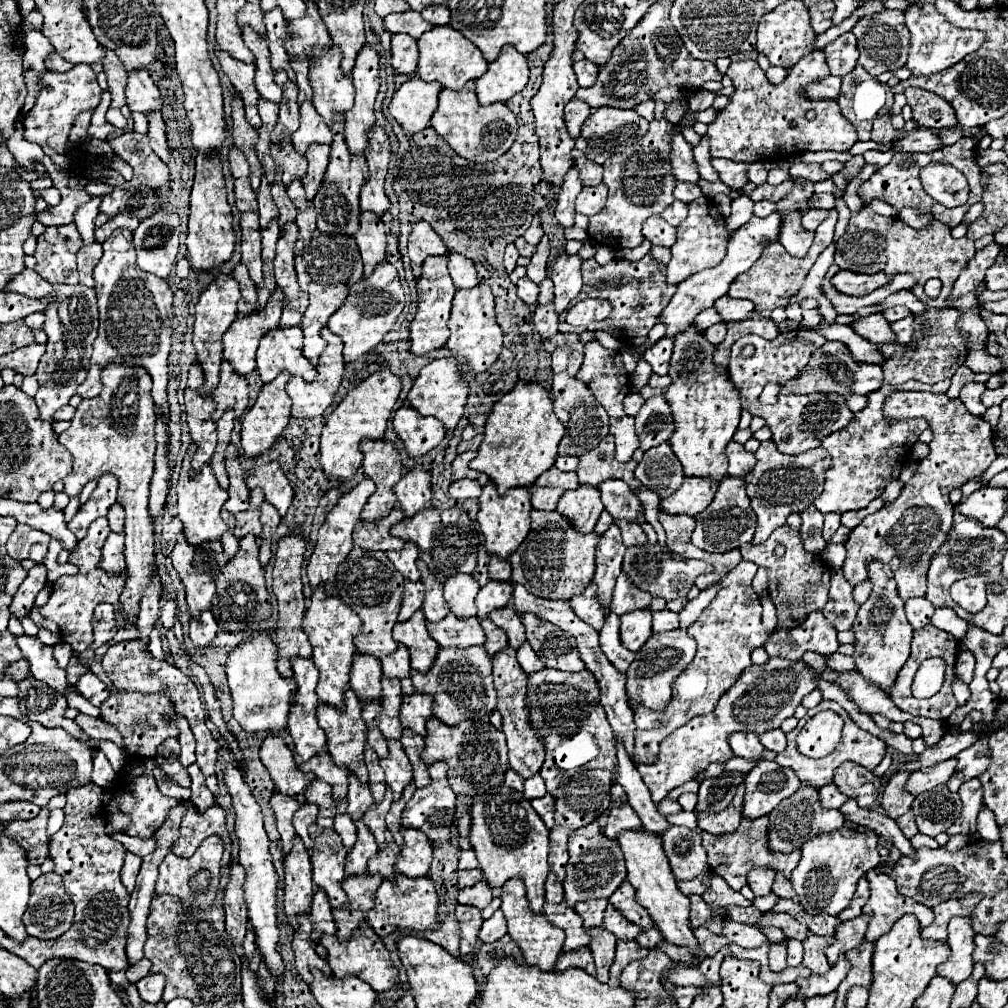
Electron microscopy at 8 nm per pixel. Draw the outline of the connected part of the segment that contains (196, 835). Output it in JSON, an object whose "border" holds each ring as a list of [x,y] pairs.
{"border":[[[184,801],[186,813],[180,823],[180,839],[174,841],[172,853],[178,857],[192,857],[198,849],[200,841],[218,833],[224,839],[224,845],[232,847],[228,831],[226,831],[226,811],[220,805],[212,805],[204,813],[200,813],[192,801]]]}

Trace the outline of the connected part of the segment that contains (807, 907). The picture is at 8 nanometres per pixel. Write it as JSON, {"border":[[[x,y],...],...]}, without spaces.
{"border":[[[846,821],[844,827],[834,833],[822,833],[806,841],[802,847],[802,859],[790,879],[804,911],[810,915],[838,915],[844,905],[850,903],[850,897],[854,897],[862,873],[880,863],[876,845],[878,837],[874,831],[850,821]]]}

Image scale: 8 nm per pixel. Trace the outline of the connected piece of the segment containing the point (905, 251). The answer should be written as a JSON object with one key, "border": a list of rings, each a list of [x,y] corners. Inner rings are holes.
{"border":[[[864,209],[850,217],[850,225],[846,233],[836,243],[836,259],[834,263],[840,269],[848,269],[854,273],[886,273],[886,277],[908,273],[916,279],[916,285],[910,289],[920,301],[928,303],[930,307],[946,307],[946,297],[950,295],[952,283],[958,279],[958,275],[968,267],[970,257],[974,257],[974,241],[954,239],[950,235],[950,227],[934,221],[930,229],[912,229],[898,217],[882,217],[876,215],[872,209]],[[930,277],[938,277],[942,281],[942,291],[936,299],[930,299],[924,293],[924,283]]]}

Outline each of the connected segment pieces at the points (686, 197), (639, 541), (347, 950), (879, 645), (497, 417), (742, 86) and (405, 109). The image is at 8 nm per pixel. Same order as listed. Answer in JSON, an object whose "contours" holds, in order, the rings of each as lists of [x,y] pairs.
{"contours":[[[[678,183],[674,189],[674,197],[682,203],[692,203],[702,197],[702,189],[694,183]]],[[[616,521],[620,525],[620,531],[622,531],[622,539],[624,539],[624,545],[626,547],[632,547],[632,545],[646,545],[648,539],[646,539],[646,533],[642,531],[642,527],[638,523],[632,523],[632,521]]],[[[352,933],[350,941],[346,943],[340,943],[336,937],[322,937],[320,941],[328,949],[328,963],[334,971],[334,977],[344,979],[348,975],[354,975],[366,981],[378,993],[384,993],[398,983],[398,969],[392,965],[390,955],[376,933]]],[[[870,561],[868,579],[872,583],[872,593],[868,601],[860,605],[860,611],[852,625],[852,631],[856,637],[856,643],[854,643],[856,651],[852,657],[856,661],[856,669],[862,673],[866,681],[880,687],[884,693],[890,693],[900,669],[908,661],[914,629],[906,619],[904,601],[898,597],[897,584],[891,568],[882,565],[880,561]]],[[[518,381],[512,391],[508,391],[498,403],[494,403],[486,421],[484,441],[478,447],[478,455],[470,461],[470,469],[476,469],[488,475],[488,479],[496,483],[498,493],[506,493],[506,489],[510,487],[528,487],[538,479],[540,473],[544,473],[554,465],[558,443],[562,437],[564,437],[564,425],[552,411],[550,393],[540,383]]],[[[814,51],[810,53],[810,57],[802,57],[802,61],[798,61],[790,71],[788,77],[780,83],[780,85],[772,85],[766,81],[764,71],[760,69],[760,65],[756,61],[738,61],[738,63],[730,63],[728,67],[728,75],[736,87],[734,95],[730,97],[730,105],[726,105],[720,115],[716,115],[716,119],[708,125],[708,137],[710,137],[710,155],[712,157],[724,157],[724,159],[732,159],[732,161],[760,161],[760,159],[784,159],[784,157],[794,157],[794,153],[802,153],[802,151],[838,151],[838,153],[846,153],[850,151],[850,147],[858,141],[854,127],[850,123],[846,123],[846,117],[842,117],[838,103],[830,101],[830,99],[810,99],[804,93],[804,87],[826,79],[830,75],[826,57],[822,51]]],[[[412,77],[394,93],[388,111],[408,135],[414,135],[428,127],[438,105],[440,89],[438,83],[426,83],[420,77]]]]}

